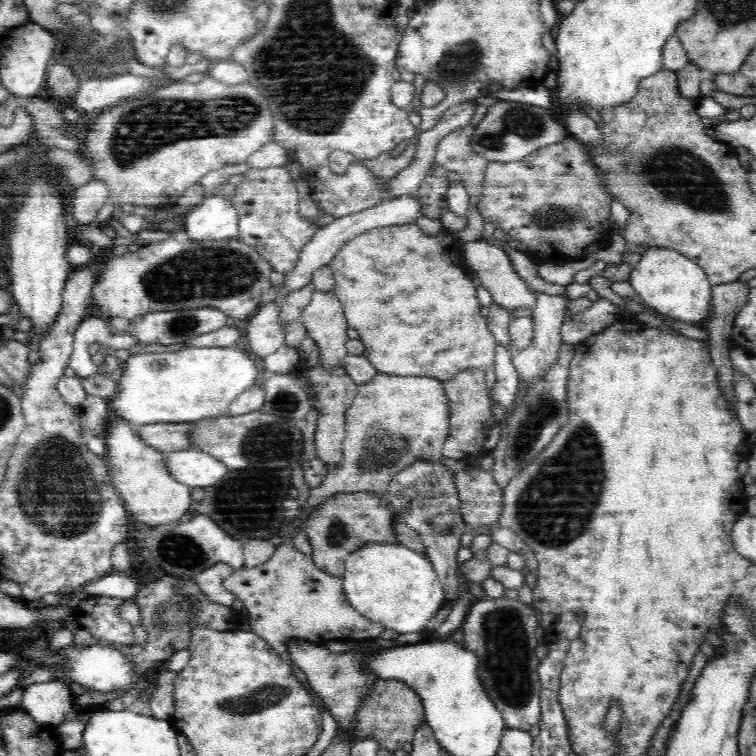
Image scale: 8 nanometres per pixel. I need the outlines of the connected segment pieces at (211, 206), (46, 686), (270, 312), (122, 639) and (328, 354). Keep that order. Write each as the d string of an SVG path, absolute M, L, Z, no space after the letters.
M225 193L208 195L186 214L184 228L192 241L238 240L238 215Z
M35 682L24 688L19 708L38 724L59 728L65 725L68 714L72 713L74 695L70 687L61 682Z
M279 303L262 305L252 314L246 326L248 346L254 357L265 357L275 353L285 344L285 325L279 322Z
M90 597L82 600L70 611L75 616L78 627L88 629L98 643L119 645L134 644L132 626L120 617L123 599L110 597Z
M314 291L310 304L299 318L306 327L307 336L318 345L320 359L327 366L347 356L348 323L342 303L336 300L333 292Z

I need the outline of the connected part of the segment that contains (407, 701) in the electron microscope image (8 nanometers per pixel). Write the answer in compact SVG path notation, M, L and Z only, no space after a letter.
M377 679L368 682L365 688L365 694L354 711L353 722L344 730L346 735L352 742L368 738L376 741L380 749L400 750L406 742L411 742L416 730L426 722L423 702L418 694L402 681Z

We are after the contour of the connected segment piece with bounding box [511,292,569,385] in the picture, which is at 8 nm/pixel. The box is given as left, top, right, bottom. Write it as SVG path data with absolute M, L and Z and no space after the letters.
M537 292L535 294L535 305L531 308L531 319L533 322L533 336L532 343L524 350L512 352L512 363L514 364L516 373L519 375L520 384L532 382L532 378L545 371L546 367L557 359L557 352L560 351L562 335L560 330L562 323L565 321L566 312L566 296L551 295L544 292Z

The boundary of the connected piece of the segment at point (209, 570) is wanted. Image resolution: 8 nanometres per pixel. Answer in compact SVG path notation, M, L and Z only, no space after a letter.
M216 563L206 567L206 570L197 574L194 578L202 592L204 592L213 603L218 603L224 606L231 606L236 595L232 591L226 590L223 587L223 582L235 570L226 563Z

